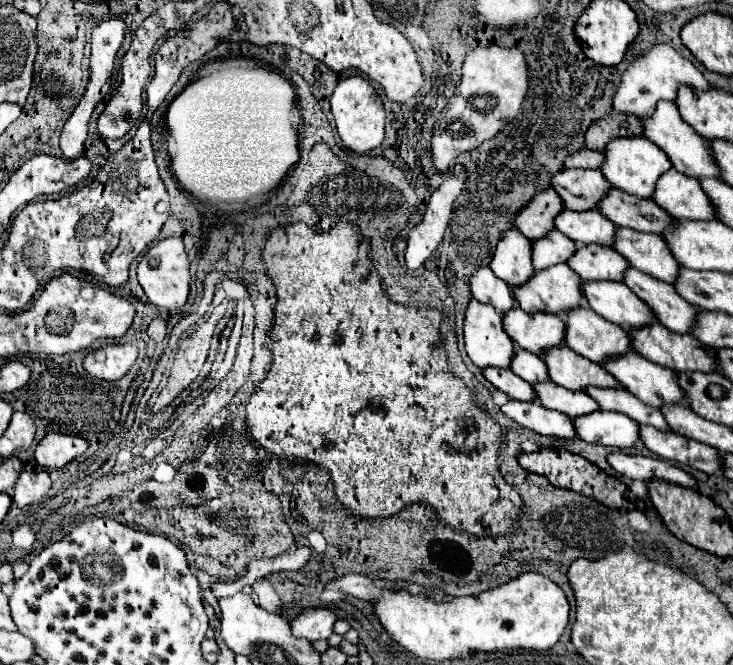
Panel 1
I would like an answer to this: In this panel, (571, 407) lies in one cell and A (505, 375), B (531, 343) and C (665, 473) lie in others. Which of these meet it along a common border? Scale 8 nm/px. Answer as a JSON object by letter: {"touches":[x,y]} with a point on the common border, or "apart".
{"A":{"touches":[534,391]},"B":"apart","C":"apart"}

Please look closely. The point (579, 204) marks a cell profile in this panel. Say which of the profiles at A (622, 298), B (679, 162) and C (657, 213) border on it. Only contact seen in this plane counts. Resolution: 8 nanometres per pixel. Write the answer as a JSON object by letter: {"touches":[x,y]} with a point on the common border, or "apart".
{"A":"apart","B":"apart","C":{"touches":[603,196]}}

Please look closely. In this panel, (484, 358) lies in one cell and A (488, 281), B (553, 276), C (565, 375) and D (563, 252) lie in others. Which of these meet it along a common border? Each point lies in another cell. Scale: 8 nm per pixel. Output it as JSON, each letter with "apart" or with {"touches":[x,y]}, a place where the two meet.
{"A":{"touches":[487,304]},"B":"apart","C":"apart","D":"apart"}

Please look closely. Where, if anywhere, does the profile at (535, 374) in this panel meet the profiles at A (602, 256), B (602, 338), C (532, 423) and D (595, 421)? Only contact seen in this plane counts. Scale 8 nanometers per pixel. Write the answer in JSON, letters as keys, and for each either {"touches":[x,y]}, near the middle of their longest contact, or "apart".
{"A":"apart","B":"apart","C":"apart","D":"apart"}

